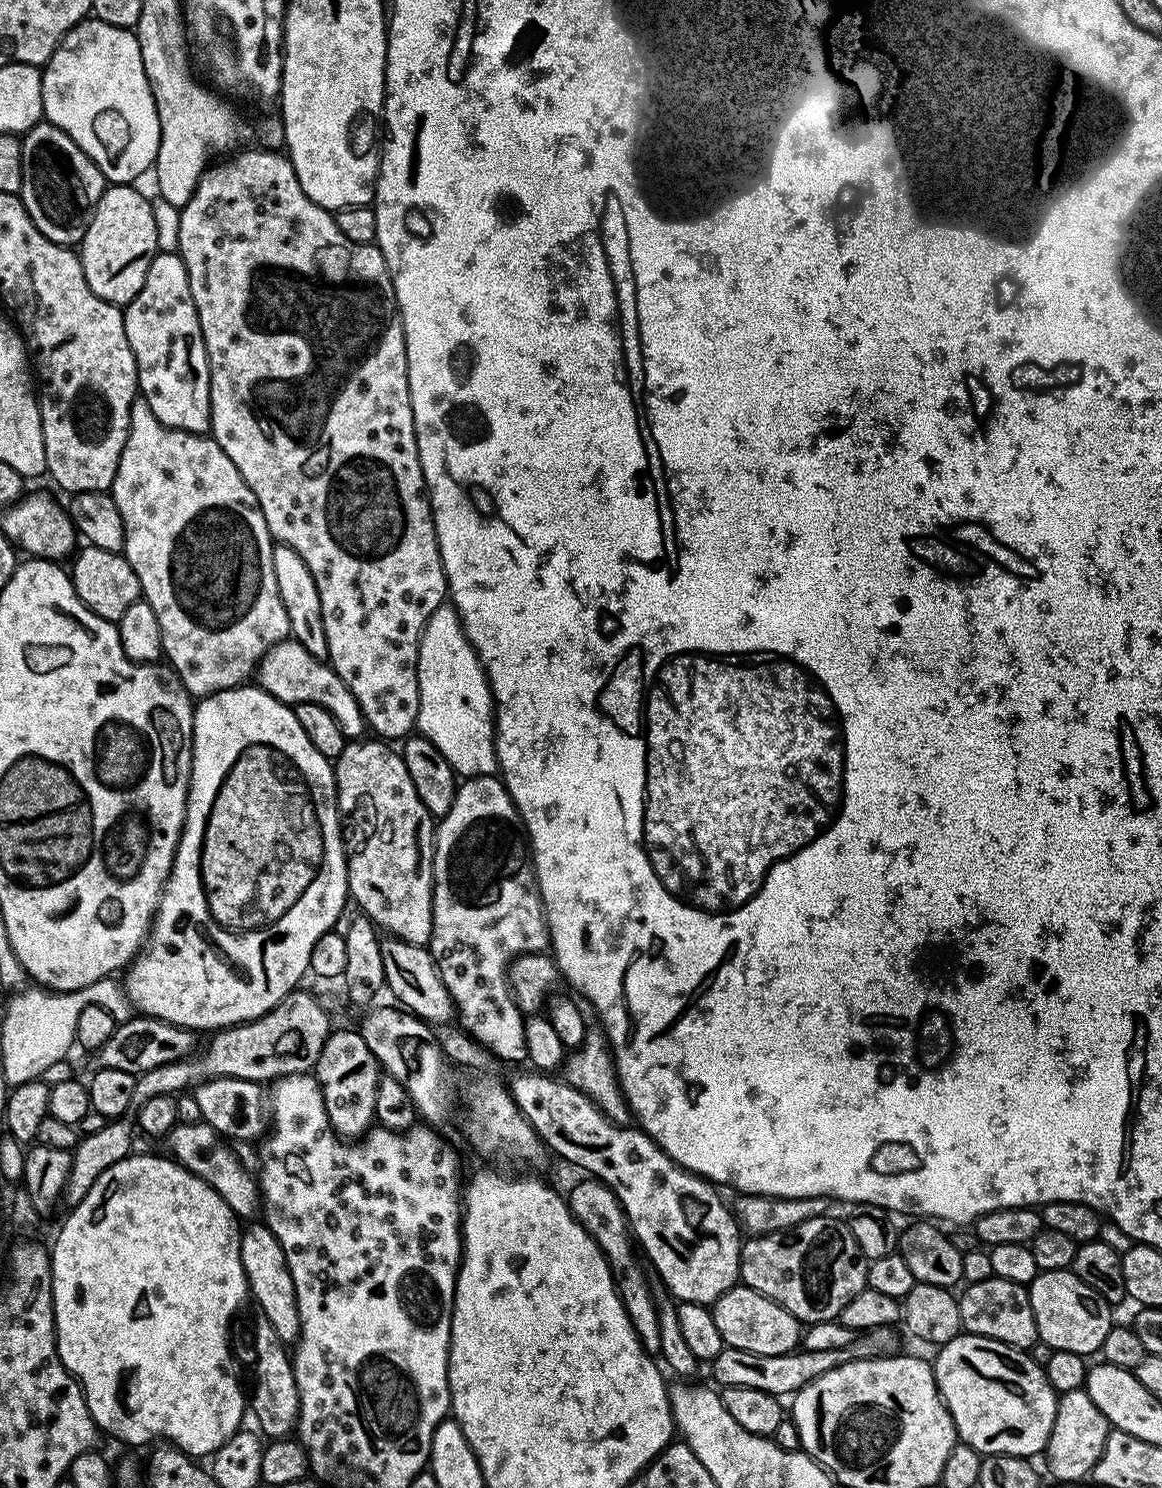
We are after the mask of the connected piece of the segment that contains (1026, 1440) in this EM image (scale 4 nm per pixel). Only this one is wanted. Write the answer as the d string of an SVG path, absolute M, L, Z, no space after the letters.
M961 1334L937 1352L936 1385L963 1443L984 1456L1033 1458L1047 1449L1058 1393L1050 1386L1043 1367L1035 1364L1027 1351L985 1336Z

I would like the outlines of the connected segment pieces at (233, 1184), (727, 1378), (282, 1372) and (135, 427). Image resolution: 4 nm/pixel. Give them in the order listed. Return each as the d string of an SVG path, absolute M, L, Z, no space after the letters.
M177 1123L176 1127L168 1133L166 1143L169 1148L167 1151L174 1157L176 1163L183 1166L187 1172L192 1172L198 1178L205 1180L214 1190L218 1190L218 1194L226 1202L226 1206L230 1206L236 1217L245 1218L244 1216L252 1216L255 1212L257 1215L261 1211L262 1204L258 1199L260 1185L257 1177L253 1173L251 1176L244 1169L243 1162L227 1148L229 1145L209 1124Z
M874 1328L862 1335L853 1337L850 1345L835 1347L832 1352L805 1352L797 1350L786 1354L750 1354L750 1350L738 1350L725 1346L710 1361L712 1376L724 1388L750 1386L754 1390L766 1390L766 1394L777 1398L788 1398L800 1391L804 1385L822 1378L830 1370L850 1361L876 1359L879 1356L893 1355L899 1348L896 1342L896 1330L891 1328Z
M261 1319L256 1326L257 1333L254 1336L254 1354L256 1364L254 1366L254 1396L250 1398L250 1410L261 1430L268 1436L267 1439L285 1439L296 1427L300 1414L298 1402L297 1384L294 1382L291 1357L287 1347L278 1338L270 1322Z
M137 398L130 410L126 446L122 446L122 458L114 474L110 495L118 506L118 514L122 514L124 527L122 555L130 562L134 574L138 574L142 598L148 603L150 610L154 610L155 616L158 617L158 626L162 626L164 656L172 671L179 676L185 690L196 698L211 696L213 692L221 692L227 688L241 687L247 681L244 679L251 672L253 675L257 671L260 659L275 644L289 639L290 629L286 606L282 606L282 598L278 594L278 581L274 578L274 558L272 557L274 541L250 486L246 486L242 474L238 474L238 466L230 462L222 446L218 446L218 442L212 439L211 435L168 428L162 422L158 422L158 418L154 418L150 406L143 398Z

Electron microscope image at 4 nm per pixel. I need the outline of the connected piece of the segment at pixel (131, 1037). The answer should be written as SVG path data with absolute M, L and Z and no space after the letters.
M133 1016L121 1021L110 1041L97 1049L95 1065L99 1068L123 1070L132 1075L144 1075L157 1066L175 1065L190 1056L198 1046L197 1036L191 1029L176 1027L152 1017Z

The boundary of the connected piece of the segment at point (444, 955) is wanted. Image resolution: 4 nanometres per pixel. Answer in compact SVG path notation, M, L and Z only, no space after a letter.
M495 775L491 776L469 776L456 789L454 806L444 816L439 817L434 828L434 851L432 854L432 936L426 945L432 958L436 962L436 969L440 971L442 982L452 999L455 1015L460 1016L459 1027L468 1033L473 1040L483 1045L489 1052L496 1056L497 1061L521 1060L527 1061L526 1034L524 1033L525 1013L520 1011L512 999L512 990L508 986L508 965L516 956L524 956L527 952L544 952L549 947L548 922L544 919L544 904L540 900L540 892L536 889L536 874L532 871L532 857L530 845L526 839L524 824L515 806L512 805L510 794L504 789L503 780Z

